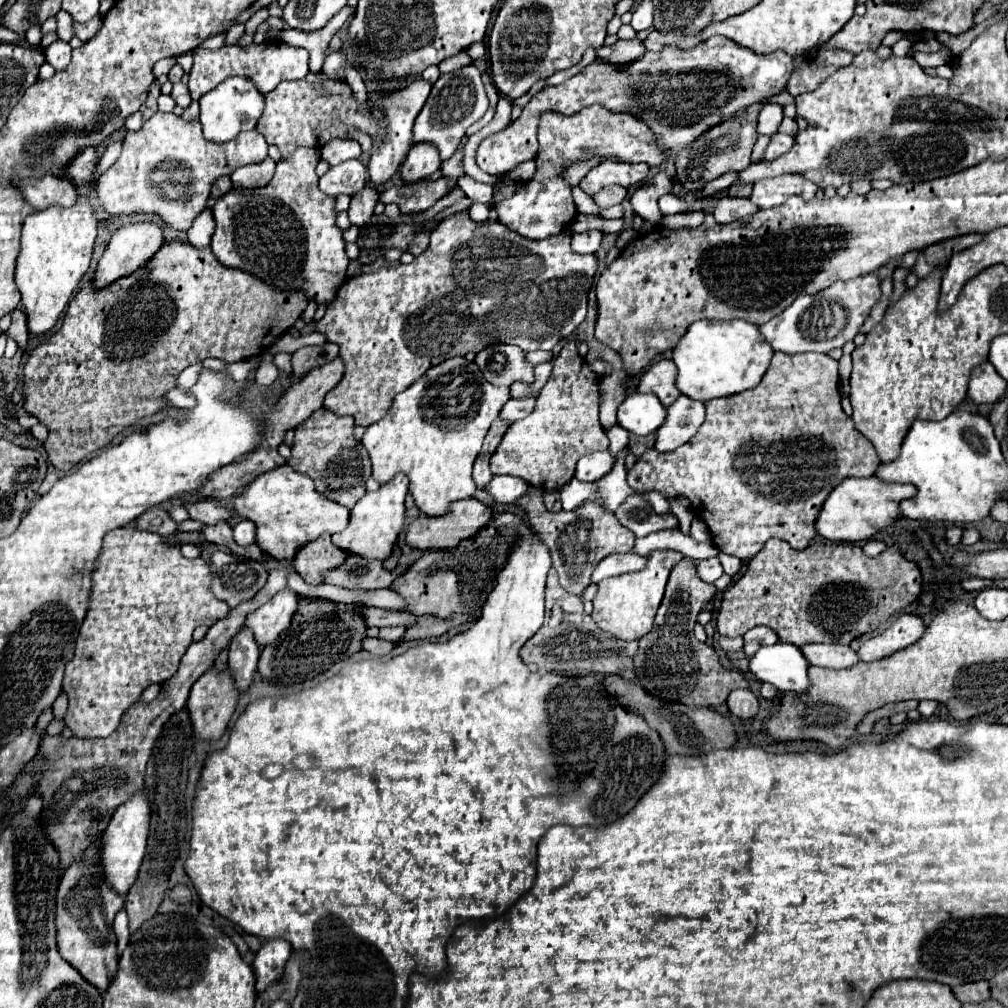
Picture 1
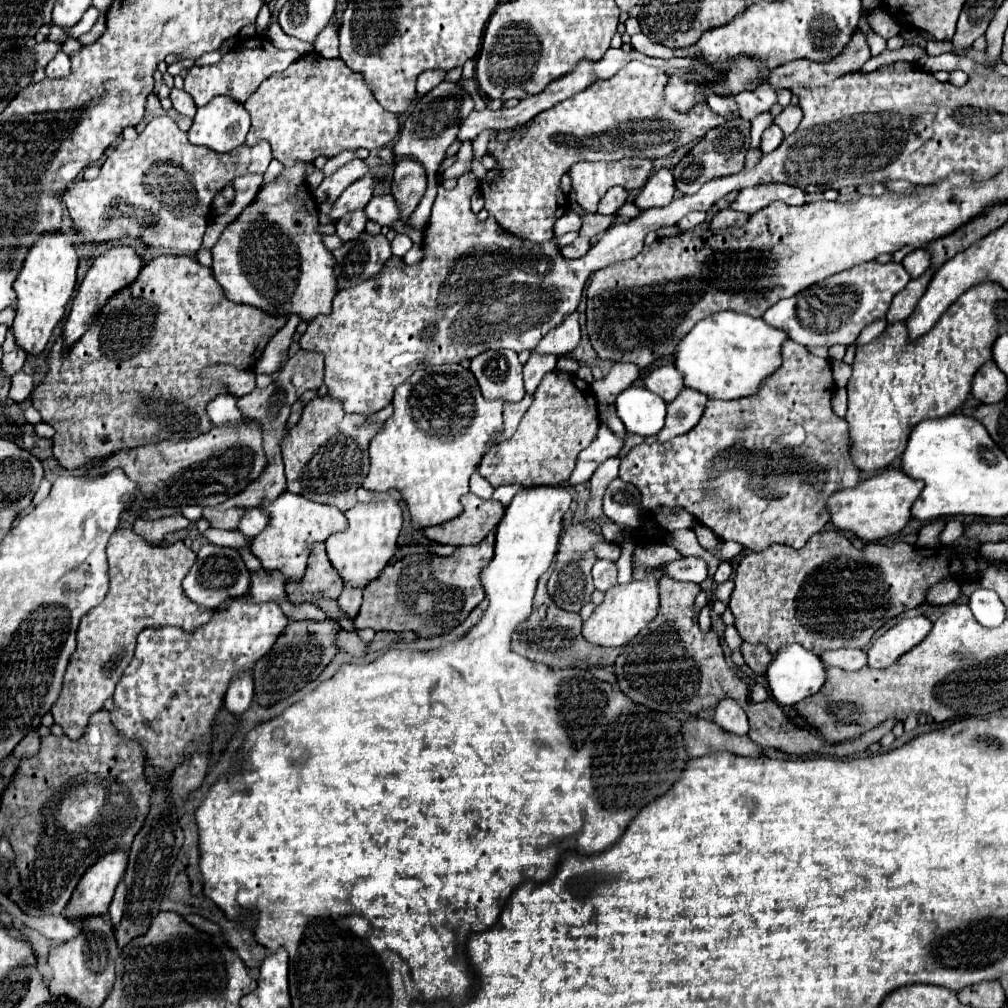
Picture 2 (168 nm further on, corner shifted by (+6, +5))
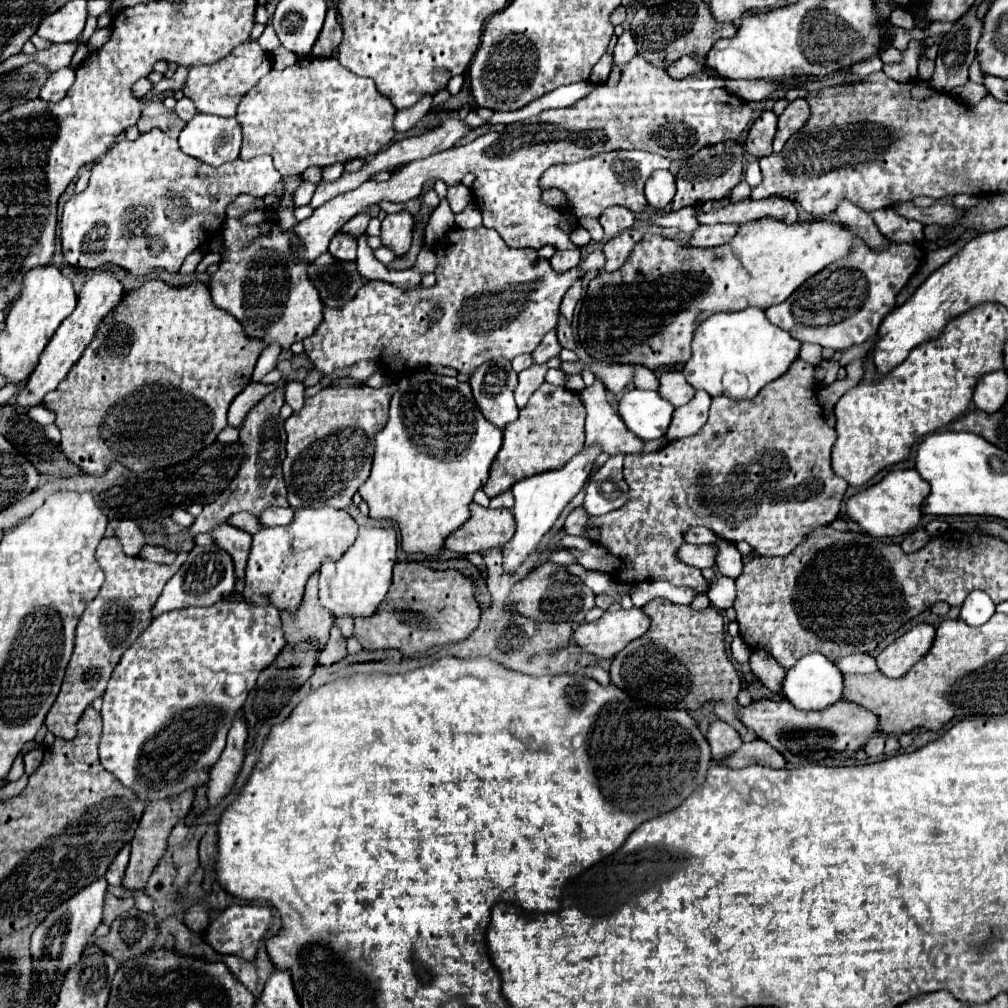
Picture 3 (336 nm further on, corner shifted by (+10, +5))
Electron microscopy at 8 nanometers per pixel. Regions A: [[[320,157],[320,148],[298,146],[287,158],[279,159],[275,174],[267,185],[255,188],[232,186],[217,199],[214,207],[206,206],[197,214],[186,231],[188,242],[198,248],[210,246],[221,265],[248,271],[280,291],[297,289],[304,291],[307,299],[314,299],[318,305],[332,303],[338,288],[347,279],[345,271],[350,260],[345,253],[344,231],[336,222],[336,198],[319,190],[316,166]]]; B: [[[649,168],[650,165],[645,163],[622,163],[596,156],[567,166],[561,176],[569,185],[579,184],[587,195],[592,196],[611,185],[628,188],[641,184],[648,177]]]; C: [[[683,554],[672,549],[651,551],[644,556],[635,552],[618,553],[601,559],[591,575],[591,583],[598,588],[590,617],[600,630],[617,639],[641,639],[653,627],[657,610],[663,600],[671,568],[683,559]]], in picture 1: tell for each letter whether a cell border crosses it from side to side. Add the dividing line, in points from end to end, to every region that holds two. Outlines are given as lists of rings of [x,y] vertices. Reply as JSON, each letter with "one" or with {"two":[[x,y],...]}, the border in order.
{"A":{"two":[[212,208],[211,212],[215,225],[210,245]]},"B":{"two":[[606,159],[593,166],[578,183]]},"C":{"two":[[644,555],[645,564],[639,570],[608,576],[596,584]]}}

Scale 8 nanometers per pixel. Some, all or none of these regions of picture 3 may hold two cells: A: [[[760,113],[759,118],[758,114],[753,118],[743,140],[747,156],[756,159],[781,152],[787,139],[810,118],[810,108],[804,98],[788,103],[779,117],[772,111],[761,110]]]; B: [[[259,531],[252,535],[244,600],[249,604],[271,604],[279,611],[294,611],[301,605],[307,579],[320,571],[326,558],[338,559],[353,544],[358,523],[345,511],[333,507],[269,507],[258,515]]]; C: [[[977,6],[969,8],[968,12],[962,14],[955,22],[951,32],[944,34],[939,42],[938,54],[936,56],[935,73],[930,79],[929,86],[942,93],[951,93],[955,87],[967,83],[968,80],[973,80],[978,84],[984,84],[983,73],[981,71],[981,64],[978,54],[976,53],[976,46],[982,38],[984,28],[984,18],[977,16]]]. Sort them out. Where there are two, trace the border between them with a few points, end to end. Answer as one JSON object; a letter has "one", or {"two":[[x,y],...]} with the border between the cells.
{"A":{"two":[[778,117],[771,142],[773,152]]},"B":{"two":[[294,509],[292,518],[287,524],[261,527]]},"C":{"two":[[976,53],[967,70],[968,79]]}}

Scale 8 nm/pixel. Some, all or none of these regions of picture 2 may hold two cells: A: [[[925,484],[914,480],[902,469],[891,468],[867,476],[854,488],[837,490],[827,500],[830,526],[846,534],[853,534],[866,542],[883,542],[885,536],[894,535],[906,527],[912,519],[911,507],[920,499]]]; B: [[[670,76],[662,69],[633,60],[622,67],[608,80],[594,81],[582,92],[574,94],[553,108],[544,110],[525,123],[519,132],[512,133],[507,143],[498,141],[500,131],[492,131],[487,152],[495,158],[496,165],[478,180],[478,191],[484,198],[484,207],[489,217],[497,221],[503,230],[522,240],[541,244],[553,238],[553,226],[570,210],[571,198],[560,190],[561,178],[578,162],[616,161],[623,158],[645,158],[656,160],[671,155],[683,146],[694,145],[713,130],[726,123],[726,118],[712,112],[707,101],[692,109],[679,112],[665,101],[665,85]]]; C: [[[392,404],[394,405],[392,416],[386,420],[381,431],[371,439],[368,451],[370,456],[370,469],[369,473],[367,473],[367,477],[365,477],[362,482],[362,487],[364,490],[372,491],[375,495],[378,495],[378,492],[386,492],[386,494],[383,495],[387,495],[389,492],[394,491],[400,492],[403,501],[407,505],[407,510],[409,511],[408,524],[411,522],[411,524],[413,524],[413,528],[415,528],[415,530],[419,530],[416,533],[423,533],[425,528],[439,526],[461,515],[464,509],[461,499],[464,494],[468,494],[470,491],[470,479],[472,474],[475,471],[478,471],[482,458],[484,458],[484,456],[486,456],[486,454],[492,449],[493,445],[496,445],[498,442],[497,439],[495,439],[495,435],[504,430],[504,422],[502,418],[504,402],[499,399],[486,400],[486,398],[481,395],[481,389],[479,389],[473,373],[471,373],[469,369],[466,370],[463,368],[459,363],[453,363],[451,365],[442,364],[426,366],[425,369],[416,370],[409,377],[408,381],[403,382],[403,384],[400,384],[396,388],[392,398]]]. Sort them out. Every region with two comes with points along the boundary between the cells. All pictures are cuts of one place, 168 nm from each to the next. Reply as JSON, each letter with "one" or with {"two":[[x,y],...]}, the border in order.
{"A":"one","B":"one","C":"one"}

